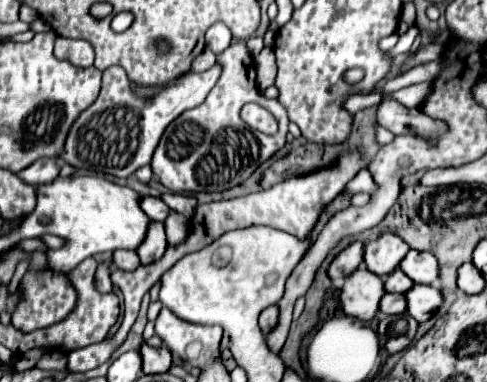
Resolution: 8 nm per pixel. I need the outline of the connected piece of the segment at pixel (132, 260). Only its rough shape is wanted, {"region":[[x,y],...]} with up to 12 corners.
{"region":[[114,250],[112,262],[120,270],[134,270],[140,258],[134,250]]}

